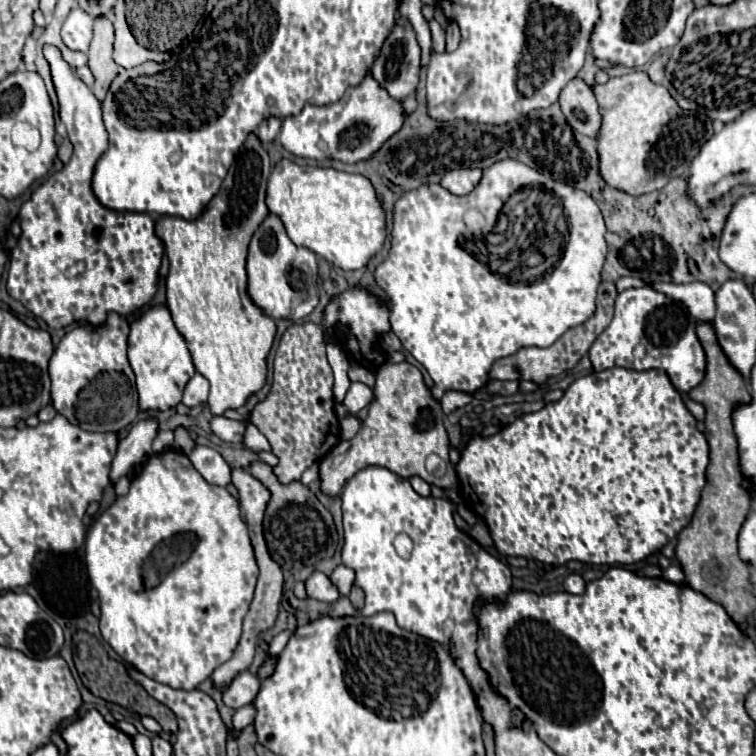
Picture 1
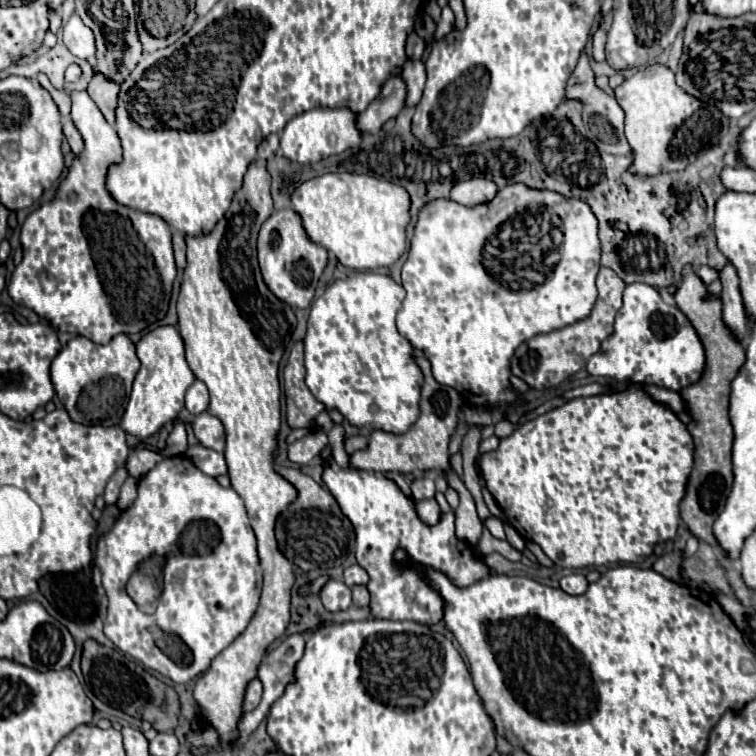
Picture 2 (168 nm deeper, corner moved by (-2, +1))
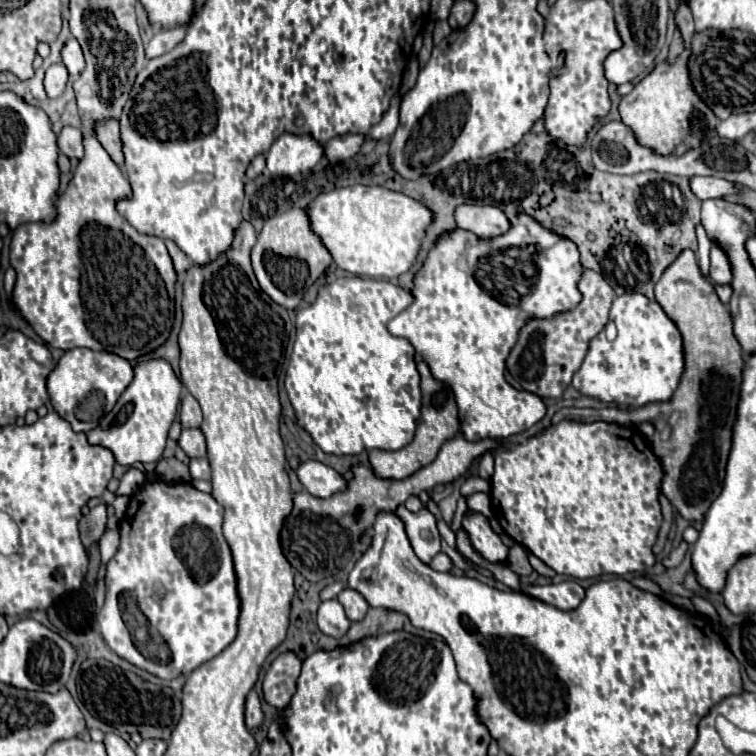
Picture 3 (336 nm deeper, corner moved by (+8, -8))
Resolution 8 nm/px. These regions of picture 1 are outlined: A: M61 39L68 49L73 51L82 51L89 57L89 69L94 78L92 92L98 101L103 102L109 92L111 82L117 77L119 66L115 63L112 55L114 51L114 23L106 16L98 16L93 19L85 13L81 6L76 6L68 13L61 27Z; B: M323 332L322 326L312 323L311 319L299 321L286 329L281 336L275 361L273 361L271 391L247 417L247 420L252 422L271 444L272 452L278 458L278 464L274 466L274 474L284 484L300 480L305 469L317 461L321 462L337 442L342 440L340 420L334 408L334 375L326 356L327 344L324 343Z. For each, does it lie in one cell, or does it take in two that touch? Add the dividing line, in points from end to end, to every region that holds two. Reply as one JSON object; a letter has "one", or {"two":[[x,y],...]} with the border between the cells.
{"A":{"two":[[94,20],[93,36],[87,52]]},"B":"one"}

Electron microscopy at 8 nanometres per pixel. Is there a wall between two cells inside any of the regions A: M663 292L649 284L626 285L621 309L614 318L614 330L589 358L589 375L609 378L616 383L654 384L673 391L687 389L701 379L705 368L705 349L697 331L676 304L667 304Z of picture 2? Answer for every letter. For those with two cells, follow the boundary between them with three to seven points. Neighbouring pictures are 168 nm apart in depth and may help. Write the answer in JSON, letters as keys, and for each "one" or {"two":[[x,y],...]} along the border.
{"A":"one"}

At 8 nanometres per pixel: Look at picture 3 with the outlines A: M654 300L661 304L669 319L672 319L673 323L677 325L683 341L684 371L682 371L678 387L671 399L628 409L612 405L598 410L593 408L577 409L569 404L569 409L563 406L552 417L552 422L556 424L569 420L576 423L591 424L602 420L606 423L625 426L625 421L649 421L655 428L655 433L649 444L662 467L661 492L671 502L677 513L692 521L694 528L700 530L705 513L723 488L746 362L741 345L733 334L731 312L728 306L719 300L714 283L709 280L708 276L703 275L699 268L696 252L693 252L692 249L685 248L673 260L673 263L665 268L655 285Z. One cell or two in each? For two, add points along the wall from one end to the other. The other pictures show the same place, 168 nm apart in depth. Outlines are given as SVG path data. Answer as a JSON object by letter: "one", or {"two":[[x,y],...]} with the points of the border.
{"A":"one"}

